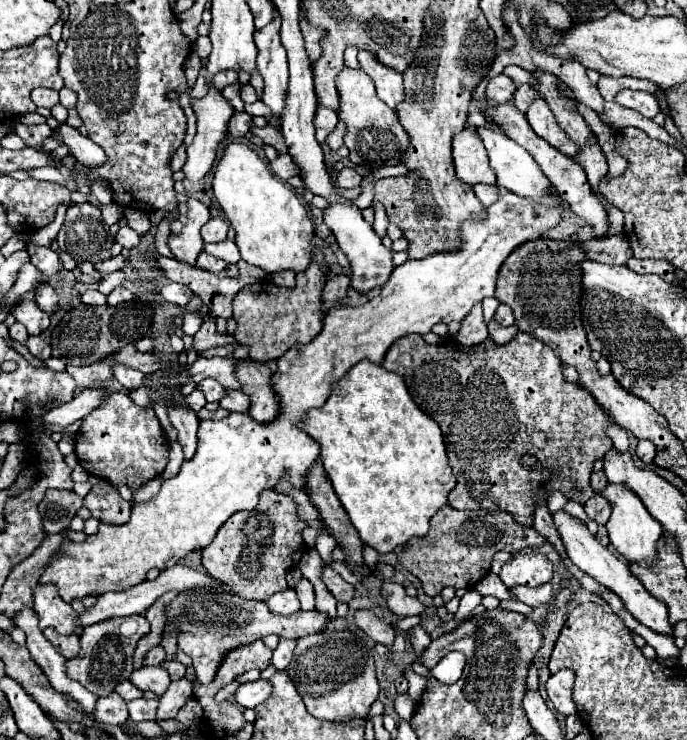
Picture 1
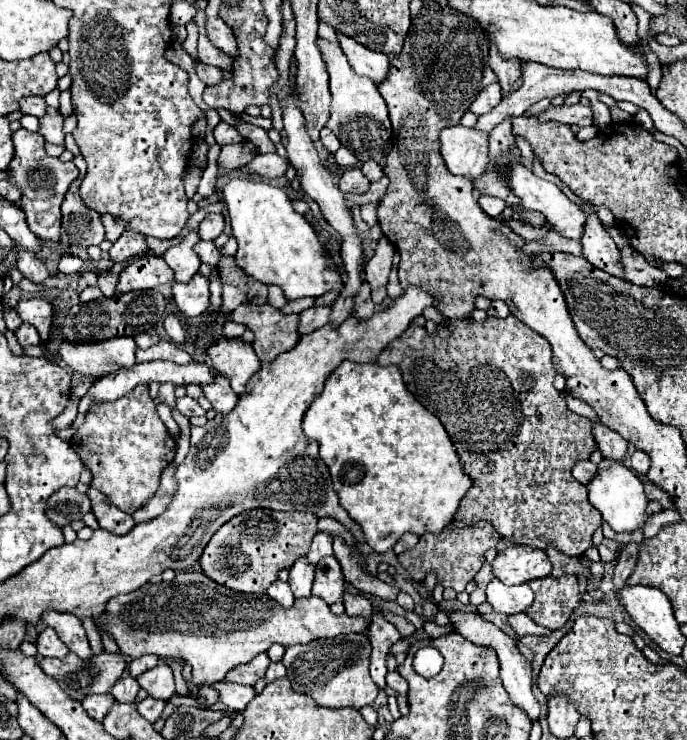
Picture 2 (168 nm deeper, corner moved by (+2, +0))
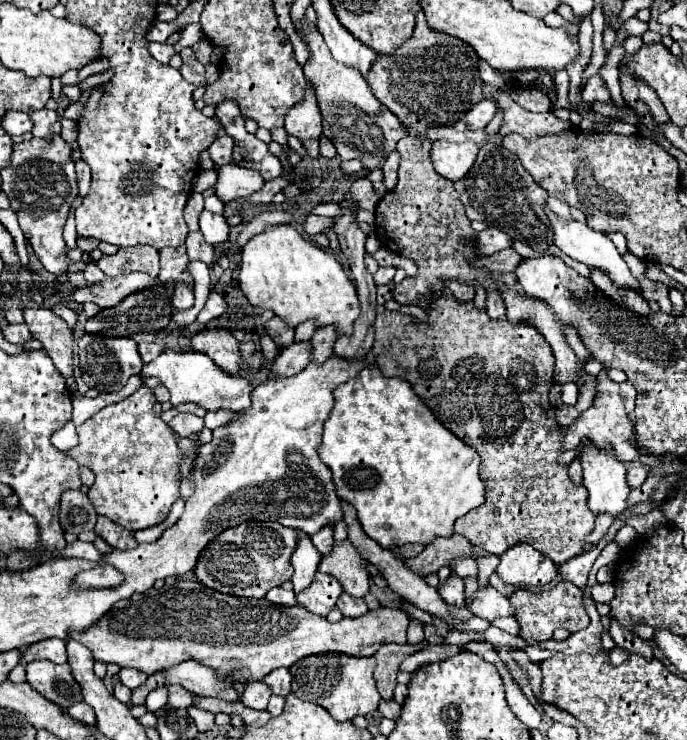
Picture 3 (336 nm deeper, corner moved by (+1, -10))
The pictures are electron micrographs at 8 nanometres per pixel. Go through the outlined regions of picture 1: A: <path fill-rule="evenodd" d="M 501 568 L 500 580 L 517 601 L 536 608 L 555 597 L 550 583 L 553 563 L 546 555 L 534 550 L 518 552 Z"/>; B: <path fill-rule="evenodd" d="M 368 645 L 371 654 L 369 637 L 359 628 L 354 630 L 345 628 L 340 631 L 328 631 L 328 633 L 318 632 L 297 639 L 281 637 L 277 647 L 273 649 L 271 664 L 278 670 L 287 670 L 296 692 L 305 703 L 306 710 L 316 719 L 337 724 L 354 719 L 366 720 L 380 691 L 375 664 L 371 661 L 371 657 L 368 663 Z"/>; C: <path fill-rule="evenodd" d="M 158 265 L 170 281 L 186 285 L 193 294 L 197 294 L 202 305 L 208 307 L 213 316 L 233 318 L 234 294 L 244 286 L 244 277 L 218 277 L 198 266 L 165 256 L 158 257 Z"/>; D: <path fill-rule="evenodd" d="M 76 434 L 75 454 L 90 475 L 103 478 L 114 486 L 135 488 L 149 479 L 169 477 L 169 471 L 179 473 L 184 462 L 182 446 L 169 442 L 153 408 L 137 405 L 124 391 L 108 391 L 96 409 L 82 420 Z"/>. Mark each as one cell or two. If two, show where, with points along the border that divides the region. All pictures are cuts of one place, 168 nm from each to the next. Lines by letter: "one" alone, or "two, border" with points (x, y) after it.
A: two, border (549, 582), (537, 586), (519, 585), (509, 590)
B: two, border (298, 638), (293, 654), (287, 669)
C: one
D: two, border (169, 442), (168, 457), (165, 467), (161, 472), (162, 475)

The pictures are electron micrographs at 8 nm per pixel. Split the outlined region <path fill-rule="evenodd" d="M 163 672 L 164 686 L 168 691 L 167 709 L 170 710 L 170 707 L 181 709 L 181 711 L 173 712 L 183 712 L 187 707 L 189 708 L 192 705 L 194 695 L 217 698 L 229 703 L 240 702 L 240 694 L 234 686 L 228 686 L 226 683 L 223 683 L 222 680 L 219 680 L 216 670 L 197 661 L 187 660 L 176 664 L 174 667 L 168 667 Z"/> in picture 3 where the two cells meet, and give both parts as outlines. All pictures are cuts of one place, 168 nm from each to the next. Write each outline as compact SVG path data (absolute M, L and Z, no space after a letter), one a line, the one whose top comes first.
M187 660L163 670L164 684L176 684L201 697L217 698L229 703L240 702L234 686L219 680L216 670L197 661Z
M164 684L164 686L168 691L167 709L170 710L170 707L173 707L173 709L181 709L181 711L173 712L183 712L187 707L189 708L192 705L194 694L185 690L185 687L176 684Z

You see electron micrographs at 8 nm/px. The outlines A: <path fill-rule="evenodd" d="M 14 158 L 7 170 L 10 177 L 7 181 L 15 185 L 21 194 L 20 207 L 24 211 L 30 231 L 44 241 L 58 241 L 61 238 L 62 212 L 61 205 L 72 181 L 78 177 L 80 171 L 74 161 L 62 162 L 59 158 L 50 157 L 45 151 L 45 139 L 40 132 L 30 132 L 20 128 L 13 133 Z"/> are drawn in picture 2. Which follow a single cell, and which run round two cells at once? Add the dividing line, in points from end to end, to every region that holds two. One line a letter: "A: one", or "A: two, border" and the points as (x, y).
A: one

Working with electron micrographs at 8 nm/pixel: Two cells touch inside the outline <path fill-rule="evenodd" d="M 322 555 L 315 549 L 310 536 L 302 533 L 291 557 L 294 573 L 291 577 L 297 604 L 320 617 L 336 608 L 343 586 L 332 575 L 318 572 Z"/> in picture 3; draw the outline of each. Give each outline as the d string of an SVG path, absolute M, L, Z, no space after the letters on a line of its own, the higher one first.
M302 533L297 543L297 547L291 557L294 573L291 577L293 592L301 593L310 583L313 583L314 575L319 570L322 555L315 549L310 536Z
M317 572L313 583L296 594L296 601L311 613L326 618L327 614L336 608L341 593L344 593L343 586L337 579L327 573Z

